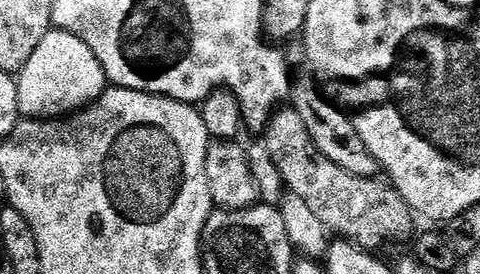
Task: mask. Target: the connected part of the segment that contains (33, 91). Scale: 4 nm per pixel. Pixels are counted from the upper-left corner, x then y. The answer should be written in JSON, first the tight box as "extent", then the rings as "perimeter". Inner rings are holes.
{"extent":[18,30,109,119],"perimeter":[[[51,30],[46,37],[42,37],[42,45],[34,49],[34,57],[26,61],[26,65],[18,73],[18,105],[20,113],[26,119],[58,119],[67,117],[93,103],[104,94],[109,81],[104,76],[102,65],[98,65],[98,57],[90,53],[90,45],[78,41],[65,31]]]}

